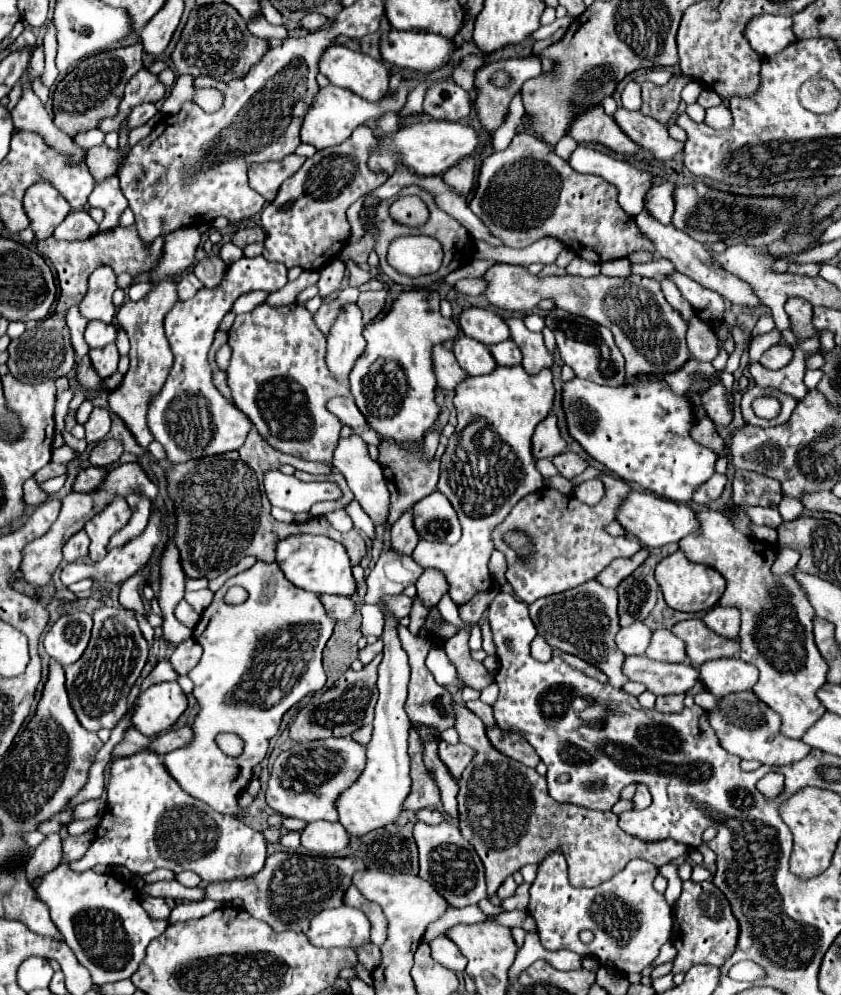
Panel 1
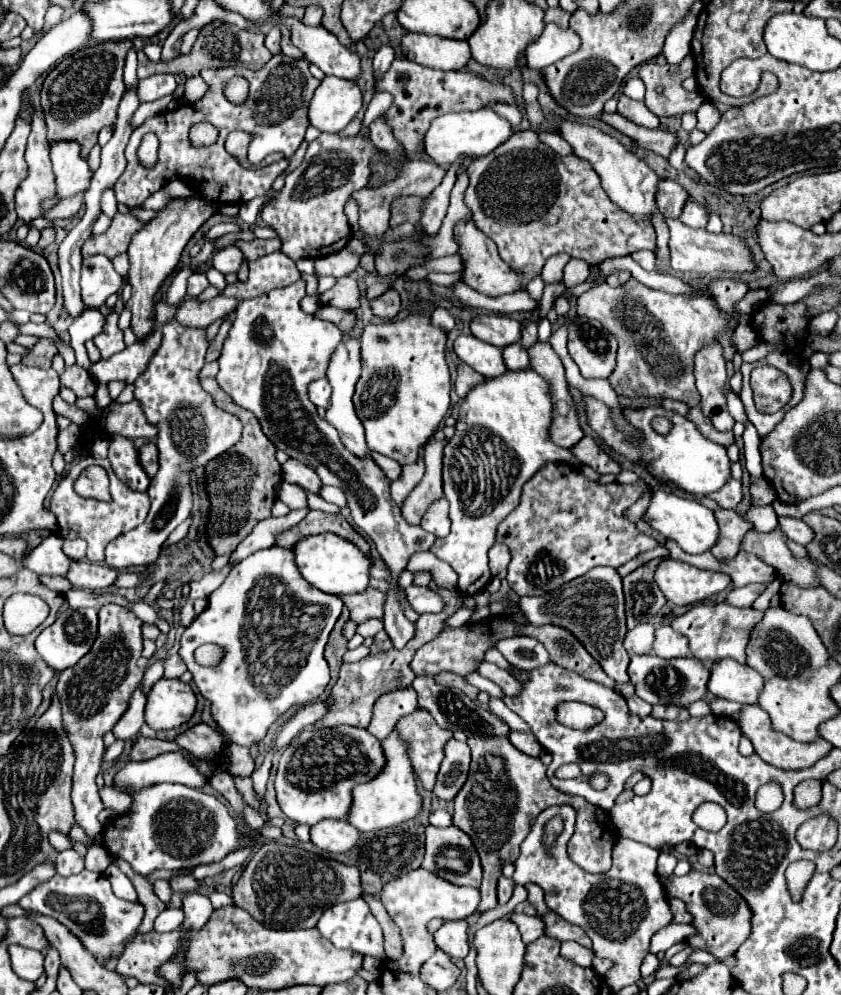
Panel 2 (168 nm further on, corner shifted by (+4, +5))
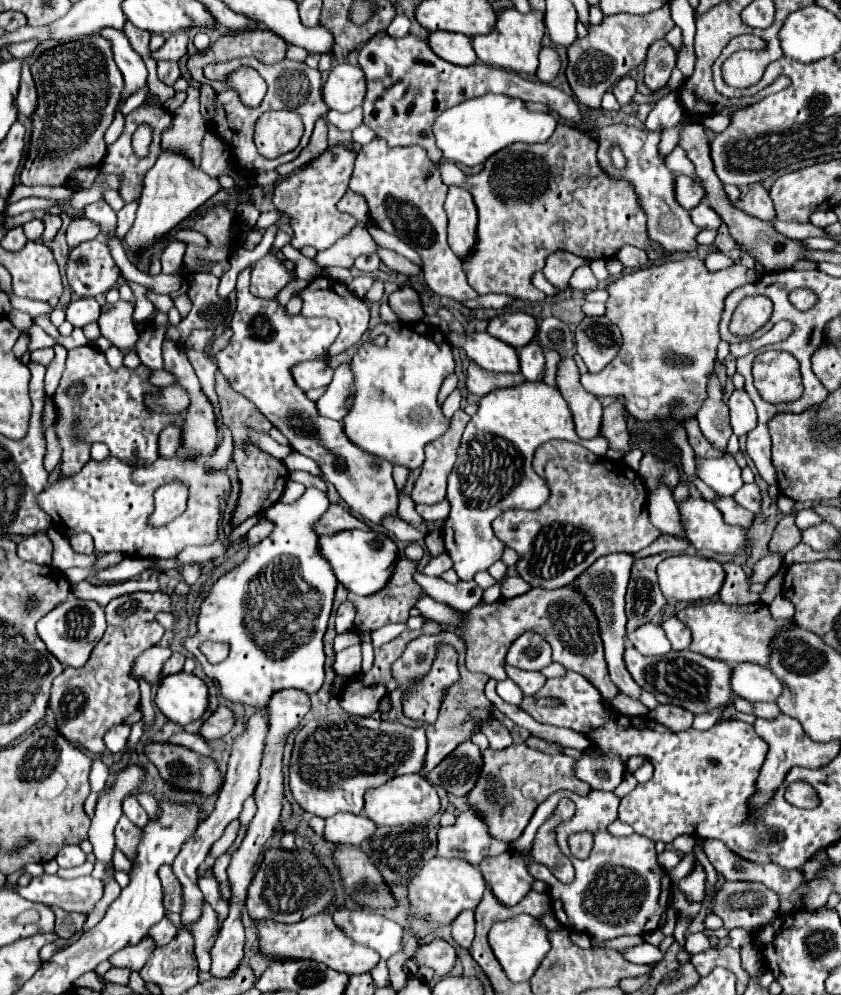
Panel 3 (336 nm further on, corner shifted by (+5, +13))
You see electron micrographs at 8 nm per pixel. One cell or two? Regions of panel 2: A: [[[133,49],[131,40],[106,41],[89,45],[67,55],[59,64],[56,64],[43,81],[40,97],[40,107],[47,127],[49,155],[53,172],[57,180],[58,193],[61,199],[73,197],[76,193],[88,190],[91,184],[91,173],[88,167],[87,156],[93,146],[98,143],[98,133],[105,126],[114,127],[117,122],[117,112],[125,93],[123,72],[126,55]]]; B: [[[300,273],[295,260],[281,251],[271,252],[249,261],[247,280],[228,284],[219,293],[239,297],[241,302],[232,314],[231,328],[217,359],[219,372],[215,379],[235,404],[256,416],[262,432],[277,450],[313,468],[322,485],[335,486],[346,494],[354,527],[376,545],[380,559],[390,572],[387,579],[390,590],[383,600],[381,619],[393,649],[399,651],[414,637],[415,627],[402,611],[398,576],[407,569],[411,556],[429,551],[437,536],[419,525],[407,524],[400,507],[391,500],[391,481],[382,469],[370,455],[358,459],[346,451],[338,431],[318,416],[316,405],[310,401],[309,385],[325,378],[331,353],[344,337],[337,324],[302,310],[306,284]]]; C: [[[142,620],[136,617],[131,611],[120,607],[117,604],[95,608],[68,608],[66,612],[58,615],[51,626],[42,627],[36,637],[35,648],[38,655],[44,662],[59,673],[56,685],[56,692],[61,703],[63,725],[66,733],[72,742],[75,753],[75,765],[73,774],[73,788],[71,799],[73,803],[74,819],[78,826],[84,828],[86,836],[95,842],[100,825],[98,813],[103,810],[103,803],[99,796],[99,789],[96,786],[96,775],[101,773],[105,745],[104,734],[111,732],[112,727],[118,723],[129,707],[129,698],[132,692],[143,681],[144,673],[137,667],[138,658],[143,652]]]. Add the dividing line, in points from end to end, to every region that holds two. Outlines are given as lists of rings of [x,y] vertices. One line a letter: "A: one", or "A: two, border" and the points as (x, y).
A: two, border (50, 142), (55, 139), (75, 140), (81, 146), (81, 155), (86, 159)
B: two, border (301, 279), (282, 287), (275, 287), (261, 295), (240, 300)
C: two, border (99, 609), (97, 612), (97, 632), (90, 648), (77, 662), (65, 667), (59, 673)

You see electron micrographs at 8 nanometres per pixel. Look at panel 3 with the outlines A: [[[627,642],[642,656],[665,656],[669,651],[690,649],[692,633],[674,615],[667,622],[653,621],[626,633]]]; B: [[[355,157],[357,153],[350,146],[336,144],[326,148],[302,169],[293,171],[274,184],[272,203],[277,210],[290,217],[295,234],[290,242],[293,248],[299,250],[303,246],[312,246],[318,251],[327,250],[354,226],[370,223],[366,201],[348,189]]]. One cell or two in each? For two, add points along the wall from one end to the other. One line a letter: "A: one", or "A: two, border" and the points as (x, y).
A: two, border (659, 623), (666, 637), (672, 650)
B: two, border (348, 189), (335, 205), (339, 210), (348, 213), (358, 223)

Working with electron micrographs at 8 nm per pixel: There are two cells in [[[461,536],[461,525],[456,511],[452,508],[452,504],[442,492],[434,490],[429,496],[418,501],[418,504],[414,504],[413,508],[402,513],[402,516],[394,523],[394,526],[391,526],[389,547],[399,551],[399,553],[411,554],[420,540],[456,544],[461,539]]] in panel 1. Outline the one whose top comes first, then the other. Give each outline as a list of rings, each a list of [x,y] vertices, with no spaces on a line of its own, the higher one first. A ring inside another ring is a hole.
[[[439,490],[414,504],[411,514],[421,540],[456,544],[461,539],[462,529],[457,513]]]
[[[411,509],[402,513],[402,516],[391,526],[391,542],[389,547],[399,553],[411,554],[416,548],[416,544],[420,542],[418,531],[414,526],[414,517],[411,514]]]

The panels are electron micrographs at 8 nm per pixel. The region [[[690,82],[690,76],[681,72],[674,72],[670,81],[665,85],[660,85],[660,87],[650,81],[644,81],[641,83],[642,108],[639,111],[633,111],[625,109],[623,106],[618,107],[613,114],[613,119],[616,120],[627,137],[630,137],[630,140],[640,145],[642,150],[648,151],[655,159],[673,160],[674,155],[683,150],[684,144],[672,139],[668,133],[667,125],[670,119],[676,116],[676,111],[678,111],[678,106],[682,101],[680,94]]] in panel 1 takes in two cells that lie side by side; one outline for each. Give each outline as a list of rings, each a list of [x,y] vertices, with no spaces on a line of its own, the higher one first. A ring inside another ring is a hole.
[[[674,72],[670,81],[665,85],[660,85],[660,87],[650,81],[642,82],[641,97],[643,105],[639,112],[668,125],[670,119],[676,116],[676,111],[678,111],[678,106],[682,101],[680,97],[682,90],[690,82],[690,76],[681,72]]]
[[[621,106],[613,114],[613,119],[630,140],[640,145],[642,150],[648,151],[655,159],[673,160],[674,155],[684,148],[683,143],[669,135],[667,125],[642,112]]]

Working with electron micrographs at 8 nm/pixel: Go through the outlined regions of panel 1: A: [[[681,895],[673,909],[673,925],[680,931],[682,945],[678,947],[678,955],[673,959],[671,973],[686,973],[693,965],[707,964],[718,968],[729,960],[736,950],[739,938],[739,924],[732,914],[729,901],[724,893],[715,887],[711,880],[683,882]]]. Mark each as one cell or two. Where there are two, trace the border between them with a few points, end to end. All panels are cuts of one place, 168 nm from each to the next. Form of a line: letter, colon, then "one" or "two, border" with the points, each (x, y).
A: one

